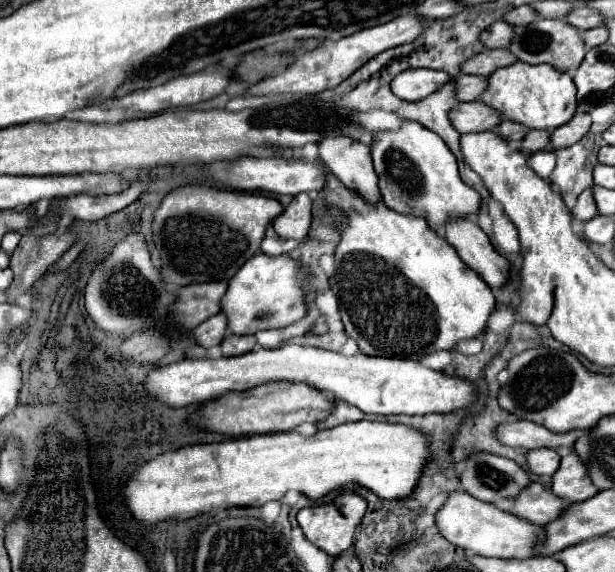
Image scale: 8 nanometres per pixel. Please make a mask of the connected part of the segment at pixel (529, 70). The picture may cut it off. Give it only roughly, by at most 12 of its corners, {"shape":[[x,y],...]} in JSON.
{"shape":[[516,61],[480,101],[528,129],[576,111],[570,73]]}

